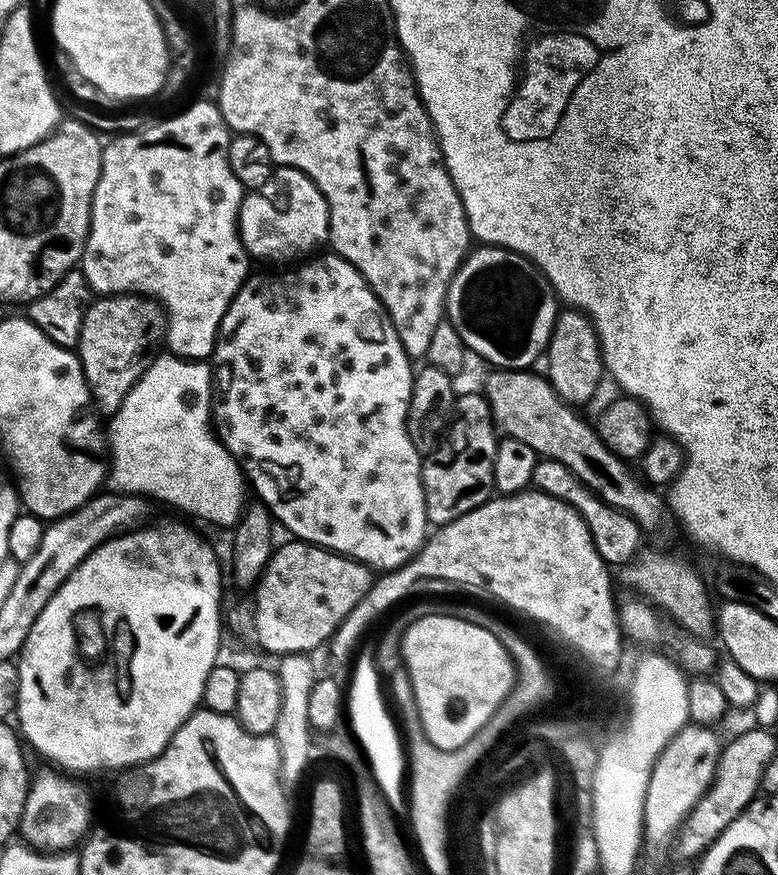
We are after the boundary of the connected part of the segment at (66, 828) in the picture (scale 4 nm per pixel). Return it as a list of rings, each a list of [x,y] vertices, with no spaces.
[[[48,770],[52,772],[40,772],[31,777],[28,786],[28,797],[26,798],[26,806],[24,813],[20,819],[19,835],[22,837],[23,843],[29,848],[36,849],[43,853],[67,853],[69,850],[75,849],[88,836],[92,820],[92,796],[79,784],[79,779],[69,778],[67,775],[61,774],[56,770]]]

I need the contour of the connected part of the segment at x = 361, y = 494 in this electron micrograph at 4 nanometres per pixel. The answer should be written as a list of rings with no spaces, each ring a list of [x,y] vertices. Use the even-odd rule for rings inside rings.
[[[335,254],[317,255],[307,262],[297,263],[289,272],[272,272],[269,276],[249,275],[234,294],[220,323],[214,353],[214,428],[223,445],[236,457],[247,483],[256,487],[265,508],[292,531],[295,539],[305,544],[329,548],[341,556],[351,556],[373,570],[400,568],[419,552],[430,532],[424,487],[420,477],[421,453],[414,450],[408,433],[408,407],[412,393],[413,361],[406,354],[392,324],[388,311],[382,306],[363,274],[350,262]]]

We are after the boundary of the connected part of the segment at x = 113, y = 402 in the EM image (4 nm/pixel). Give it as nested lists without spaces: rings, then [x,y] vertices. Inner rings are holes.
[[[100,296],[89,303],[80,331],[78,355],[91,403],[101,417],[115,416],[126,394],[130,394],[132,387],[151,366],[154,359],[152,348],[165,343],[167,330],[164,307],[150,296]]]

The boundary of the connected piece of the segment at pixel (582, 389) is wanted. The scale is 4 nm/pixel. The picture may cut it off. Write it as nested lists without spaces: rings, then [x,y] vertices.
[[[560,310],[556,325],[550,334],[546,349],[548,371],[546,377],[561,399],[572,406],[584,404],[600,388],[600,379],[605,379],[604,353],[600,350],[600,338],[591,320],[579,310]]]

